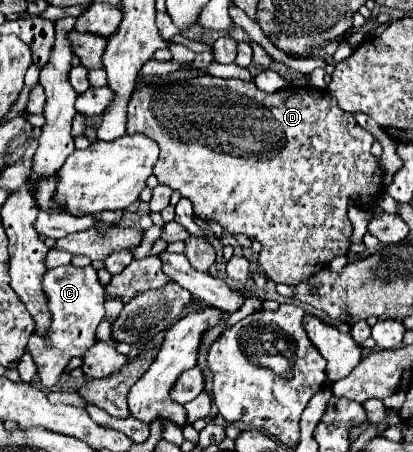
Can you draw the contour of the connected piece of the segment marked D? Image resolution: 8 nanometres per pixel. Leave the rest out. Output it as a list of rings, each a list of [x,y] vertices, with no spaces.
[[[198,76],[188,82],[174,82],[164,86],[142,86],[140,90],[132,92],[128,102],[128,134],[146,134],[148,138],[156,140],[160,146],[160,160],[154,166],[154,174],[162,184],[168,184],[172,190],[178,190],[184,198],[192,200],[194,214],[198,218],[210,218],[224,226],[230,234],[246,234],[248,238],[256,238],[262,244],[262,252],[258,256],[258,268],[276,284],[300,284],[302,280],[318,274],[334,256],[346,254],[350,246],[352,222],[348,220],[348,206],[356,204],[368,210],[374,210],[378,200],[384,196],[384,182],[382,182],[382,166],[380,158],[372,156],[370,148],[374,136],[364,130],[360,124],[354,122],[352,114],[338,108],[336,100],[326,90],[316,90],[312,86],[288,86],[274,94],[266,94],[256,88],[254,82],[234,80],[234,78],[214,78],[214,76]]]

